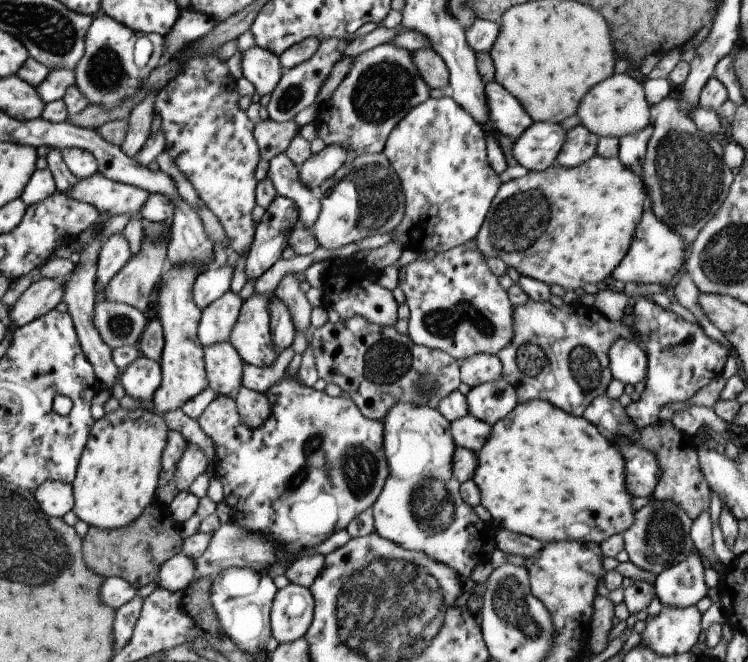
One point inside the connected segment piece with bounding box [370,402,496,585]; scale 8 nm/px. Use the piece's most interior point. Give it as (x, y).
(419, 508)

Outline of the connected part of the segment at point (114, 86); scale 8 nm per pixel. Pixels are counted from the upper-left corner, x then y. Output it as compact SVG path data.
M98 13L92 18L84 36L84 53L72 70L74 85L88 100L88 104L99 105L108 111L113 110L122 103L123 99L129 99L131 95L134 95L140 89L149 71L162 62L164 37L155 34L154 37L151 37L154 44L147 63L142 68L135 65L133 44L142 35L139 31L132 31L128 26L105 14Z

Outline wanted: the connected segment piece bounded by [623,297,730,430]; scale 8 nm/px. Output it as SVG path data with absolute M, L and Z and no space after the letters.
M639 297L635 300L631 317L630 328L645 354L645 388L639 400L631 402L623 410L631 426L639 430L651 424L659 424L658 413L665 404L685 402L713 378L720 376L730 352L705 336L697 323L682 320L647 298Z

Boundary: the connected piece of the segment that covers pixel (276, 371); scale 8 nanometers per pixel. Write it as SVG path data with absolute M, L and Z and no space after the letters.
M287 346L283 352L279 352L276 360L273 360L273 362L265 368L255 367L243 362L243 368L241 368L242 387L263 395L265 390L269 390L269 388L283 376L283 372L285 372L293 355L294 353L291 346Z

